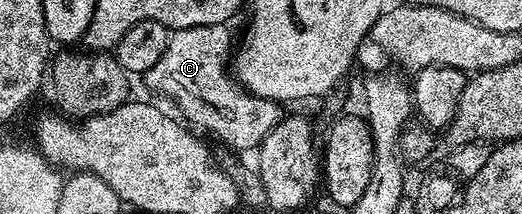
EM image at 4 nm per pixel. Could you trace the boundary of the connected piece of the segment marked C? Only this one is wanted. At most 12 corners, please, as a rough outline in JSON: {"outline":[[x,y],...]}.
{"outline":[[230,29],[173,32],[144,82],[231,152],[284,118],[232,78]]}

